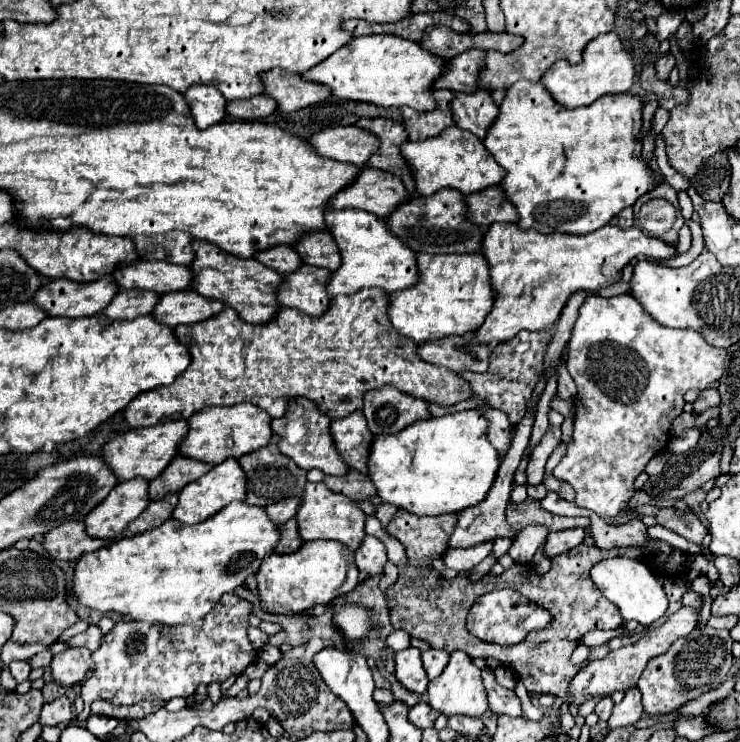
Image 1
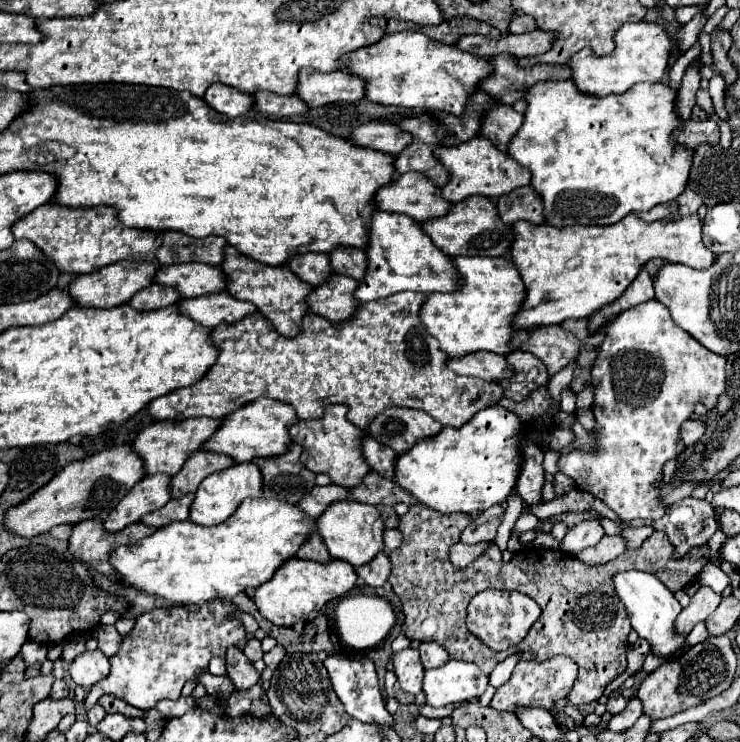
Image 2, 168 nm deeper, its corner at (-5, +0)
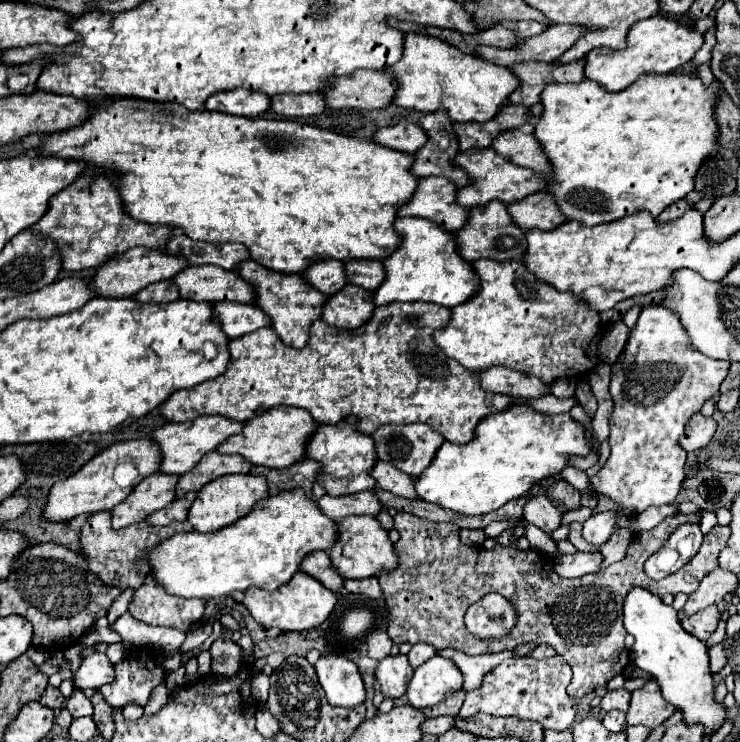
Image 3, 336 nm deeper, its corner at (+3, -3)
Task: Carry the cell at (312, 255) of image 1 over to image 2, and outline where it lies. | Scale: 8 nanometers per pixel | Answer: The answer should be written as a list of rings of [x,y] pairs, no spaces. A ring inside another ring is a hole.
[[[339,247],[333,253],[329,253],[331,265],[335,273],[343,273],[347,277],[353,277],[361,281],[367,271],[367,255],[363,249],[355,247]]]

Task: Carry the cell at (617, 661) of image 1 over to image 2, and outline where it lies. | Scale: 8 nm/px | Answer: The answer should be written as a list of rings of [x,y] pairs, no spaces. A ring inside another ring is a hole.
[[[703,585],[693,597],[691,597],[691,603],[681,611],[681,615],[677,617],[675,621],[675,627],[677,627],[677,633],[689,633],[695,623],[701,623],[705,621],[707,615],[711,615],[719,603],[721,603],[721,595],[715,593],[711,587]]]

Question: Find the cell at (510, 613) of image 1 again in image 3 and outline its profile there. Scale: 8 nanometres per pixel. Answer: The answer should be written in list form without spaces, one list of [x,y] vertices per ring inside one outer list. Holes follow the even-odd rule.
[[[487,594],[467,608],[465,626],[467,632],[481,640],[503,638],[511,628],[515,628],[517,618],[515,606],[505,596]]]

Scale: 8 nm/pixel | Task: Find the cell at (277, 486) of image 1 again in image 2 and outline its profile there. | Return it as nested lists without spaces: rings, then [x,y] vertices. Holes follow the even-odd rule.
[[[291,445],[281,457],[253,459],[263,473],[263,497],[299,503],[315,487],[315,473],[301,463],[301,453],[301,445]]]

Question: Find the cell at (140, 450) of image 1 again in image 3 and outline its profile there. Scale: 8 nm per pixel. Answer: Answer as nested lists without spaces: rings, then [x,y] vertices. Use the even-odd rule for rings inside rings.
[[[199,416],[197,420],[191,422],[181,422],[173,424],[167,422],[151,432],[153,442],[161,448],[161,466],[159,470],[165,474],[185,474],[189,472],[207,452],[215,450],[221,442],[225,442],[229,436],[237,434],[243,428],[241,422],[223,418],[223,416]]]

